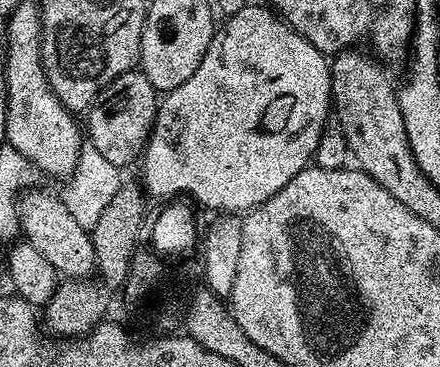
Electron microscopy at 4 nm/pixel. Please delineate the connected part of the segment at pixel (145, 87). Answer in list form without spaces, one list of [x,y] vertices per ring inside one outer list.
[[[132,69],[121,73],[95,98],[86,112],[85,135],[89,145],[101,153],[101,157],[113,161],[113,165],[126,169],[131,162],[142,156],[147,139],[151,136],[151,126],[155,123],[155,112],[159,110],[160,96],[149,85],[149,77],[141,69]]]

